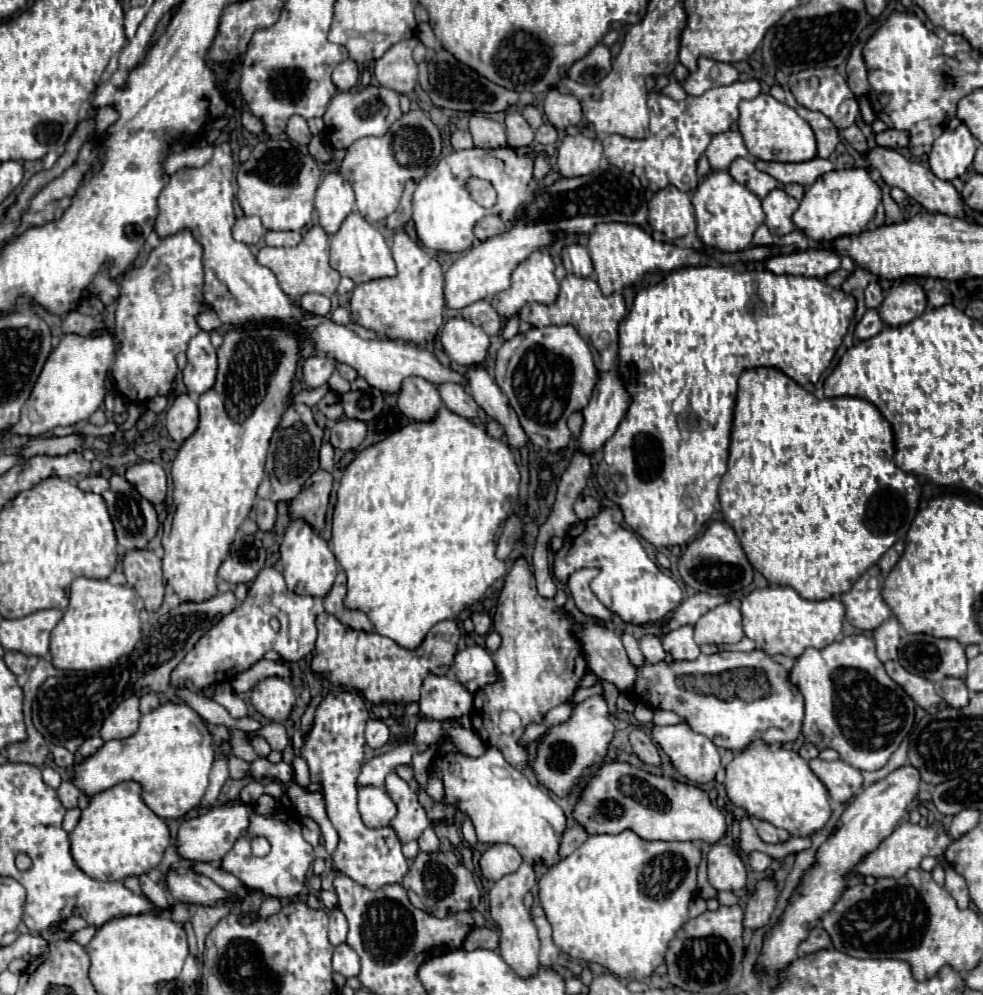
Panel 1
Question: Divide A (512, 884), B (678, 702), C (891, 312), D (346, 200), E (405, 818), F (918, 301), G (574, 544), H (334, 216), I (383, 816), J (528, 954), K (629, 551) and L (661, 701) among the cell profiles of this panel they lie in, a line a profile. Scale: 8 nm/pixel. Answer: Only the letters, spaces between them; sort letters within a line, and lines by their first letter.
A J
B L
C F
D H
E
G K
I

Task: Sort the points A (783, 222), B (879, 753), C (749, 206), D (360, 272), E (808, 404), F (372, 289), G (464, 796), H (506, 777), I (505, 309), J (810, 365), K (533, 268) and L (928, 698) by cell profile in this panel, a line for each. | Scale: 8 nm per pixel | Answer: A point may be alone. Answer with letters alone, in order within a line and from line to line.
A
B
C
D
E
F
G H
I K
J
L

